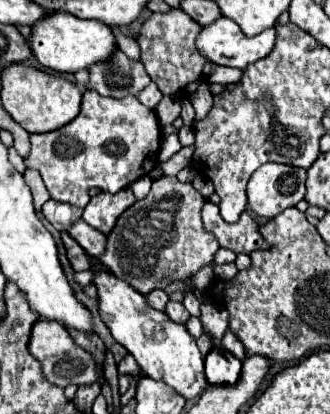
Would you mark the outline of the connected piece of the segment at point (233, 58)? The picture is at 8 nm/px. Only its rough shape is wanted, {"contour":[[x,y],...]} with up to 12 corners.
{"contour":[[230,18],[198,34],[214,64],[246,68],[274,46],[274,28],[242,36]]}

